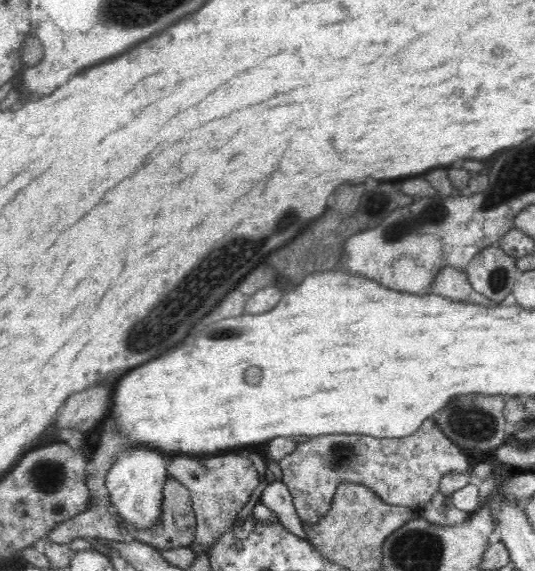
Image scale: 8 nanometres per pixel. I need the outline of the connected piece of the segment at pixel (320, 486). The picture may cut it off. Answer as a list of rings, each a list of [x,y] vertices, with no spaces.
[[[429,418],[413,434],[401,438],[375,438],[358,434],[324,434],[309,437],[296,450],[280,461],[283,484],[291,493],[293,505],[304,526],[317,525],[331,509],[333,496],[342,483],[356,483],[369,487],[383,503],[405,506],[418,511],[429,503],[439,490],[439,482],[447,474],[469,472],[469,460],[452,439],[435,426]]]

